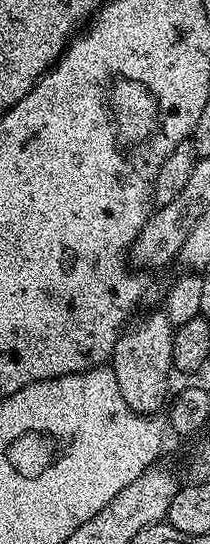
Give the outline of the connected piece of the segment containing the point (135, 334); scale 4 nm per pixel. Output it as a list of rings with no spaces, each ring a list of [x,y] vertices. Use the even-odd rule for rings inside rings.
[[[163,311],[148,313],[141,321],[127,326],[117,339],[110,358],[110,368],[114,371],[114,379],[118,379],[118,387],[122,391],[122,399],[126,399],[126,407],[135,413],[156,415],[165,408],[169,400],[168,384],[174,378],[172,367],[172,331],[173,323]]]

